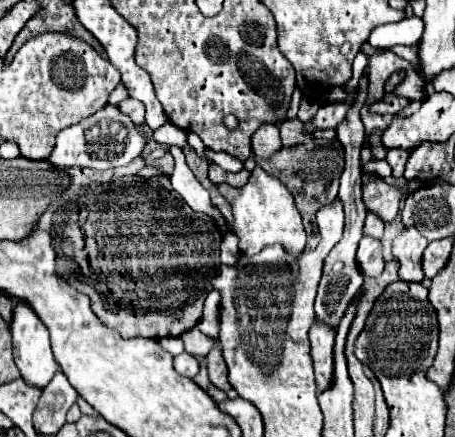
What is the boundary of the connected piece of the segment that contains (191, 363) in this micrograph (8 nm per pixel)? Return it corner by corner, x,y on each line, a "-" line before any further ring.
184,351
184,353
180,353
180,355
174,357
174,369
176,369
180,375
184,375
184,377
194,379
194,375
198,373
198,361

